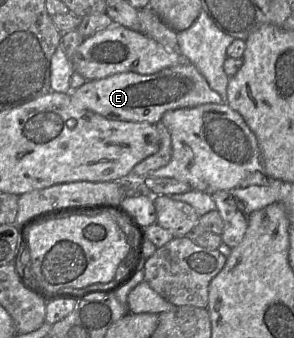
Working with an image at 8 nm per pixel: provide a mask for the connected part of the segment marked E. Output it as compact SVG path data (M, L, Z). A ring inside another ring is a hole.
M182 61L154 74L123 72L86 81L75 90L70 88L68 93L75 107L92 111L107 119L151 124L159 122L163 114L169 110L207 103L226 104L221 96L211 89L197 68L188 61Z

